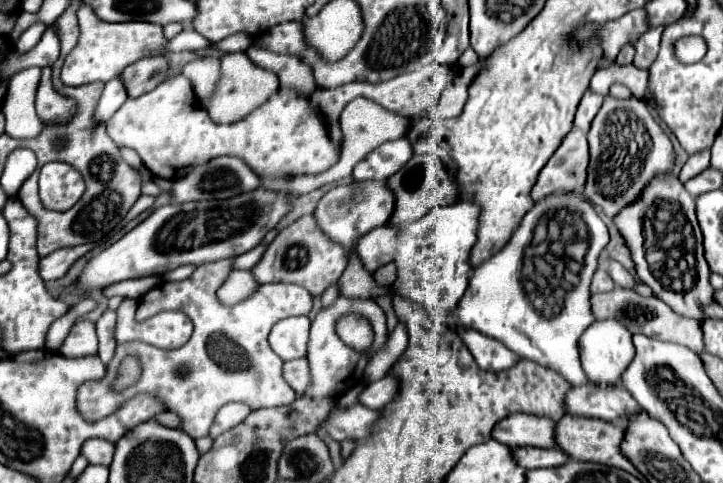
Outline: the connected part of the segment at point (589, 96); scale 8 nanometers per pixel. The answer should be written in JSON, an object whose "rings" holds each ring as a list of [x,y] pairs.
{"rings":[[[586,91],[580,105],[578,105],[578,111],[576,111],[576,117],[574,117],[574,127],[582,129],[584,133],[590,129],[590,123],[592,119],[596,117],[600,105],[602,105],[602,95],[596,95],[592,91]]]}

